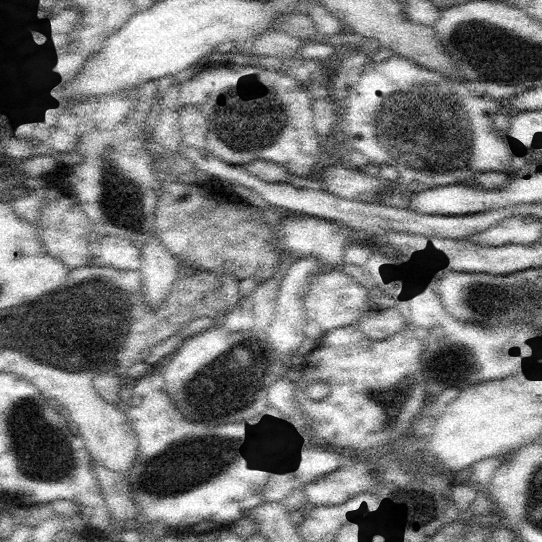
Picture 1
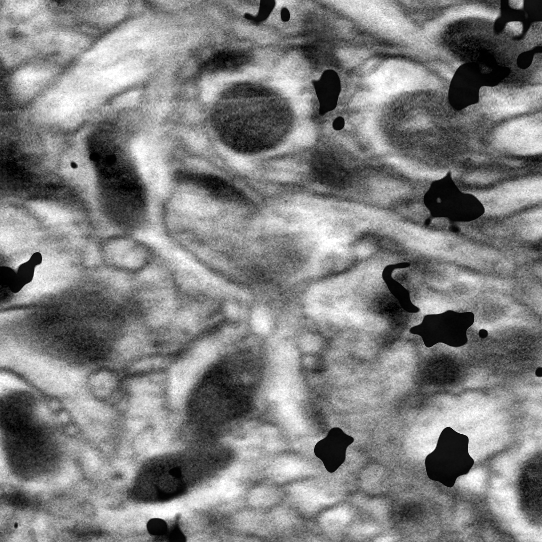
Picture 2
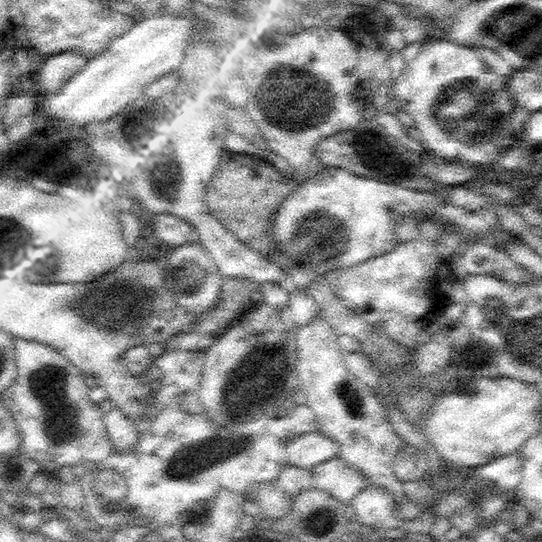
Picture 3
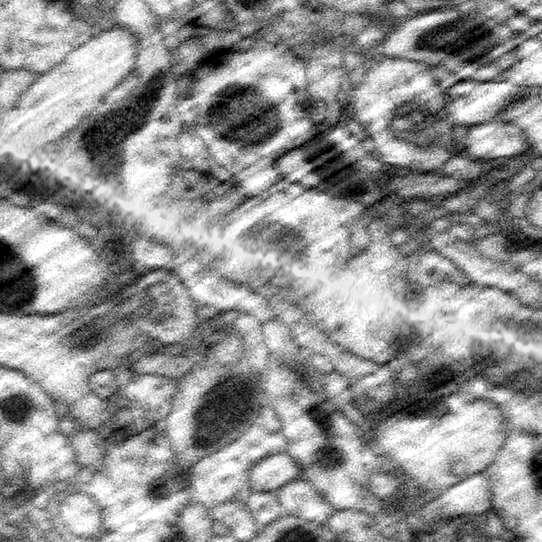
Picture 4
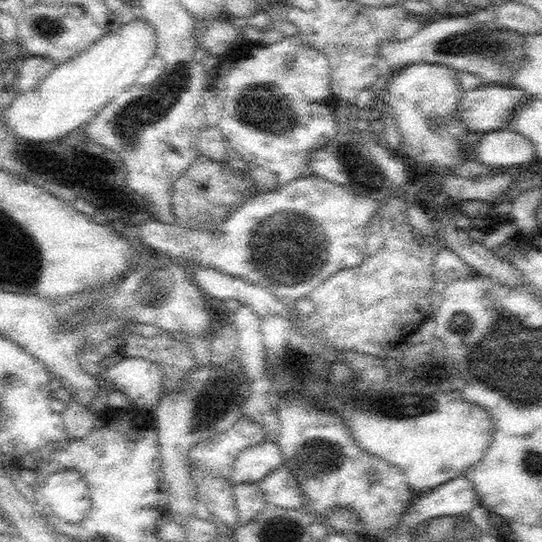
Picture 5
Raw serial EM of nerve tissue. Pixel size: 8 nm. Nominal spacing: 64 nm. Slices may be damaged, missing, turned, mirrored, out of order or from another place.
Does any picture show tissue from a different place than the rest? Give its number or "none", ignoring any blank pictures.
none

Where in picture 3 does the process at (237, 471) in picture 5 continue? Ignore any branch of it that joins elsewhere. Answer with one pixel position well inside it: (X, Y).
(312, 449)

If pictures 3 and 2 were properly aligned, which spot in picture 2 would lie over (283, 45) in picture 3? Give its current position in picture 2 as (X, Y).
(240, 66)

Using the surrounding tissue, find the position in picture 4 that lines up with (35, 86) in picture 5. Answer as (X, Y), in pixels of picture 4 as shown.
(11, 104)

